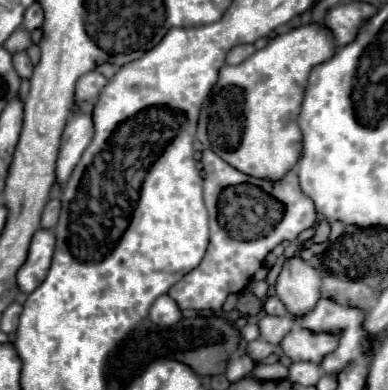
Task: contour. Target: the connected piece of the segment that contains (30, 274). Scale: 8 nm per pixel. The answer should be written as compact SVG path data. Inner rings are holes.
M40 228L34 234L30 248L28 248L26 264L22 264L22 268L18 270L18 276L16 276L20 292L30 294L30 292L34 292L34 288L38 288L38 284L42 284L42 280L46 278L46 272L50 270L54 242L56 242L56 236L50 230Z

